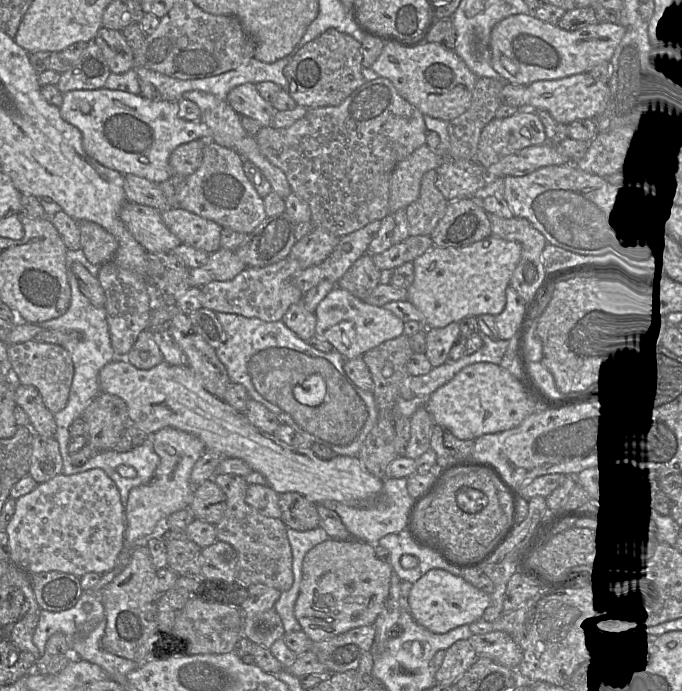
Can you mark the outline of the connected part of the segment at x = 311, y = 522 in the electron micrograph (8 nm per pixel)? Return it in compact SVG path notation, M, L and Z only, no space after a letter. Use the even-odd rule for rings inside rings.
M285 492L279 494L280 520L287 528L305 531L319 525L317 504L300 493Z

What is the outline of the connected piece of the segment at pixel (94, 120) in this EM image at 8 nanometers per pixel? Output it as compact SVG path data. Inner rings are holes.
M69 91L63 94L59 110L61 118L81 132L83 148L91 158L122 175L133 174L156 184L171 176L169 157L174 149L193 140L212 138L204 122L180 118L176 102L153 101L126 91ZM114 100L123 105L115 105Z

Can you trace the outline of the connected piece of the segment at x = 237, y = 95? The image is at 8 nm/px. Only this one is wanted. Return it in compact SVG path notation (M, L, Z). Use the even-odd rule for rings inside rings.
M245 83L233 88L227 95L226 102L240 116L247 116L258 121L261 127L271 125L276 110L258 92L255 84Z

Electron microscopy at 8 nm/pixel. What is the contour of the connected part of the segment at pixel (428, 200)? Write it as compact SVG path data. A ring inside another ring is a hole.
M436 169L426 172L421 180L418 199L405 209L411 236L430 236L445 214L448 201L437 189L436 178Z

